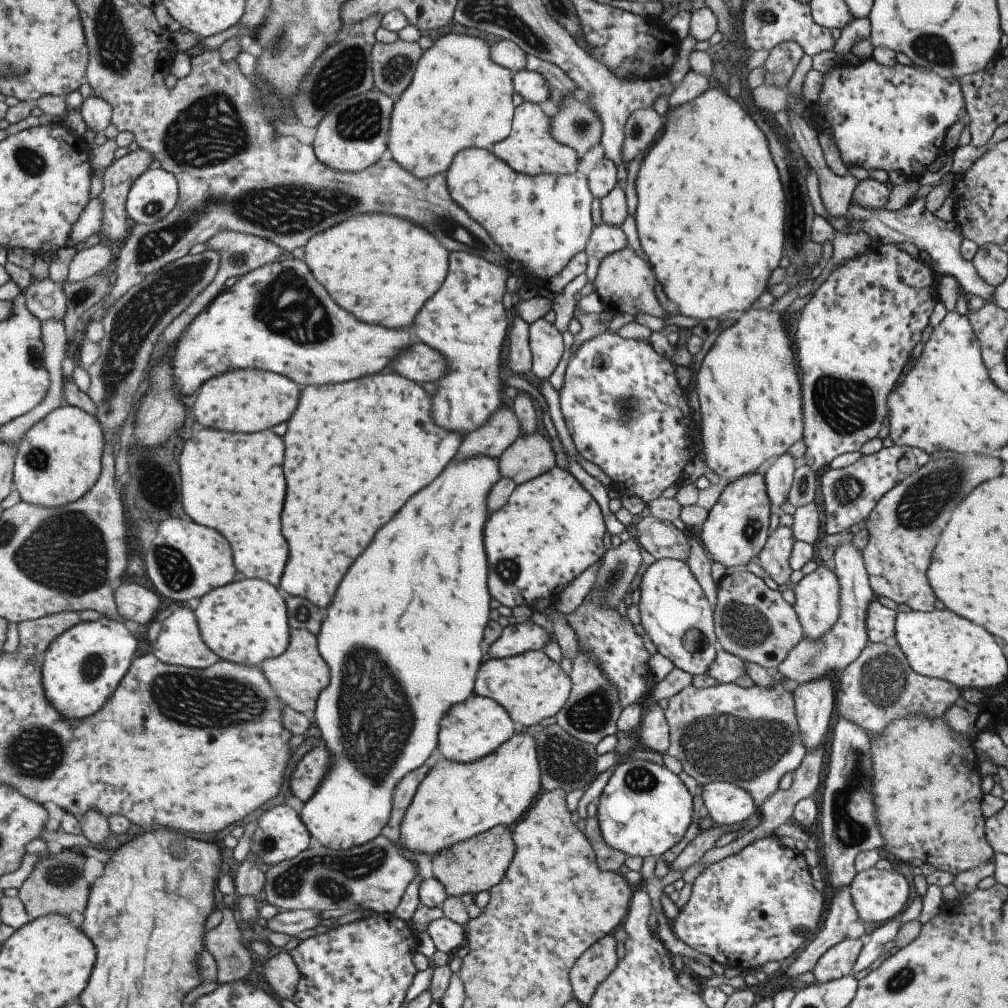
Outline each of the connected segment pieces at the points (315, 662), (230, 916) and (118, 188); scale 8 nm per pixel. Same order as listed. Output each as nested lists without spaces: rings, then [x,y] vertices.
[[[291,629],[288,646],[277,657],[266,659],[259,665],[268,686],[283,704],[293,711],[311,717],[315,700],[321,690],[327,687],[329,674],[325,662],[317,651],[316,636],[304,629]]]
[[[230,899],[221,910],[221,922],[202,938],[202,946],[213,956],[217,982],[243,981],[251,970],[247,937],[231,908]]]
[[[137,148],[134,152],[129,152],[127,155],[114,160],[102,172],[102,190],[97,196],[100,201],[101,212],[101,227],[98,234],[105,244],[111,246],[114,242],[121,242],[129,234],[131,222],[125,211],[126,196],[133,182],[148,169],[149,163],[153,158],[145,151]]]

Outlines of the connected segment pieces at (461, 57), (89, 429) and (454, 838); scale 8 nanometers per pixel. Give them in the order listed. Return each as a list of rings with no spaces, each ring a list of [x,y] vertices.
[[[448,33],[434,40],[434,44],[423,52],[411,83],[394,102],[390,113],[386,156],[403,171],[419,179],[444,174],[452,164],[452,158],[460,151],[475,148],[490,150],[491,146],[510,136],[514,112],[512,76],[511,72],[490,60],[488,48],[477,36]]]
[[[66,403],[25,430],[16,445],[12,488],[22,502],[61,507],[76,502],[97,482],[104,434],[95,417]]]
[[[517,729],[509,741],[479,761],[455,763],[444,758],[430,768],[425,778],[417,786],[412,802],[405,810],[398,827],[398,842],[400,841],[400,844],[413,854],[435,855],[456,843],[478,836],[492,827],[498,825],[507,827],[523,816],[523,812],[533,802],[535,794],[539,793],[539,787],[540,779],[535,742],[533,738]]]

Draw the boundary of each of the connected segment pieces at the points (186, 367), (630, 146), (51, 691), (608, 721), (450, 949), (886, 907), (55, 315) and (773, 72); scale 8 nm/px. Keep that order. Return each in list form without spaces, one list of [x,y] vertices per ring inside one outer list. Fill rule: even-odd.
[[[285,258],[285,260],[275,260],[273,263],[255,268],[245,275],[238,278],[237,282],[230,288],[223,288],[204,308],[189,322],[189,325],[177,338],[172,357],[170,358],[170,376],[172,377],[172,386],[174,392],[181,396],[191,396],[208,380],[233,370],[256,369],[269,371],[282,375],[284,378],[291,380],[299,388],[305,386],[322,386],[325,384],[333,384],[333,382],[348,382],[356,380],[371,374],[386,371],[385,366],[392,361],[393,356],[401,352],[405,347],[413,344],[415,340],[411,334],[410,328],[400,330],[388,330],[376,325],[363,325],[361,322],[355,322],[355,318],[351,318],[351,314],[339,310],[339,306],[333,304],[333,300],[329,298],[329,294],[319,285],[315,278],[311,275],[304,261]],[[279,304],[285,306],[285,316],[287,318],[279,318]]]
[[[652,107],[636,109],[627,116],[623,124],[623,141],[620,149],[620,162],[625,170],[637,154],[655,143],[663,125],[663,116],[659,116]]]
[[[105,616],[95,621],[80,621],[72,628],[66,629],[49,644],[38,659],[45,699],[66,719],[81,719],[99,711],[140,652],[139,640],[139,636],[131,632],[129,623]]]
[[[579,648],[571,664],[571,672],[568,674],[571,689],[567,701],[554,715],[556,724],[579,742],[595,746],[601,738],[616,734],[616,720],[622,708],[618,704],[618,697],[612,683],[605,679],[596,665],[589,661]]]
[[[440,917],[425,926],[425,933],[433,941],[435,949],[451,956],[464,945],[464,928],[447,918]]]
[[[869,868],[855,874],[849,884],[853,907],[856,909],[859,920],[881,924],[892,920],[906,908],[909,894],[913,893],[912,884],[904,874],[897,874],[892,869],[888,871]]]
[[[48,277],[30,280],[23,290],[24,302],[29,313],[41,321],[61,321],[66,314],[66,297],[62,284],[55,284]]]
[[[790,41],[771,48],[762,65],[763,83],[785,89],[803,54],[802,49]]]

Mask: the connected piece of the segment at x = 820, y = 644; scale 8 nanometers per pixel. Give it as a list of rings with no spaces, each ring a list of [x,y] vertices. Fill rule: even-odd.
[[[845,542],[833,552],[834,574],[839,584],[840,614],[833,627],[818,639],[806,639],[789,650],[786,658],[775,668],[779,678],[803,687],[806,683],[823,679],[833,671],[841,673],[863,651],[867,642],[864,619],[869,602],[875,598],[868,584],[862,552],[854,544]]]

